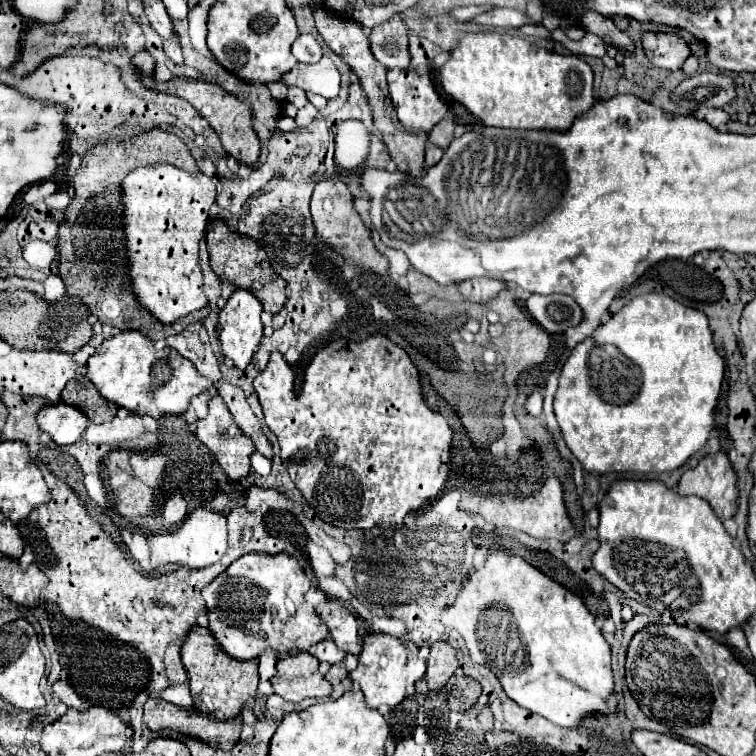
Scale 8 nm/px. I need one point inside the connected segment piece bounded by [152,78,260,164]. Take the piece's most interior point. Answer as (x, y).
(231, 118)

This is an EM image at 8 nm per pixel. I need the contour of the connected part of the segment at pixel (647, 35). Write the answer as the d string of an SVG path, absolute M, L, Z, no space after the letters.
M644 32L642 48L654 66L666 70L680 70L684 60L690 56L688 42L674 32Z

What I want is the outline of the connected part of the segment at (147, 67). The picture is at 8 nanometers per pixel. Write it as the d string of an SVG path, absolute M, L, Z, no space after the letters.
M142 50L142 52L138 52L134 58L132 58L132 62L142 70L142 74L144 74L144 78L154 70L154 64L156 62L152 62L152 58L150 58L150 54L146 52L146 50Z

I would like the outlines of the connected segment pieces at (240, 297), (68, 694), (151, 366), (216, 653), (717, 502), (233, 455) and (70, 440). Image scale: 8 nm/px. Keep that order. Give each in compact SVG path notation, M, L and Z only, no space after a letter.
M236 288L232 292L232 296L228 298L226 306L218 312L218 338L222 342L222 352L224 356L228 356L236 368L244 370L252 358L252 354L258 348L258 342L262 338L262 322L260 322L260 314L262 314L262 306L260 300L250 294L248 290L240 290Z
M58 680L54 686L52 686L54 694L68 706L68 708L76 708L76 710L86 710L90 704L80 700L80 696L74 692L72 684L66 682L66 680Z
M136 330L120 332L104 340L96 348L96 356L88 360L86 368L86 376L106 400L128 408L130 412L148 414L156 420L166 414L186 412L190 398L212 386L212 382L208 382L188 358L176 354L172 348L156 348L150 338L136 334Z
M192 626L184 644L182 644L182 662L188 670L188 682L192 696L204 704L204 712L214 714L218 720L236 718L242 712L242 706L256 696L258 690L258 660L236 662L228 658L212 632L206 626Z
M710 452L696 468L686 470L678 482L678 494L704 498L720 520L732 518L736 514L736 472L724 452Z
M218 394L212 396L212 400L208 402L208 416L196 422L194 436L210 450L210 454L216 458L216 462L222 466L222 470L232 480L240 480L240 478L248 476L250 456L254 452L254 442L240 430L240 426L236 426L236 422L232 422L232 416L228 414L228 408L224 406L224 400Z
M66 402L42 406L42 410L36 416L36 422L60 446L74 444L88 426L86 414L80 408Z

